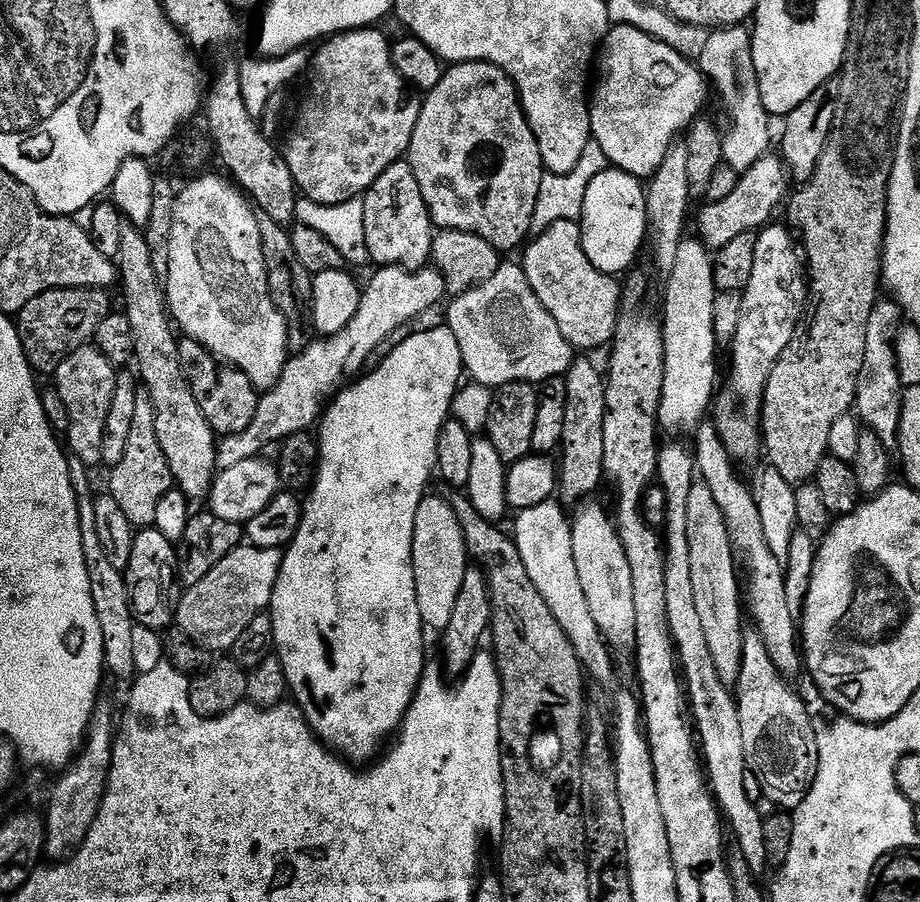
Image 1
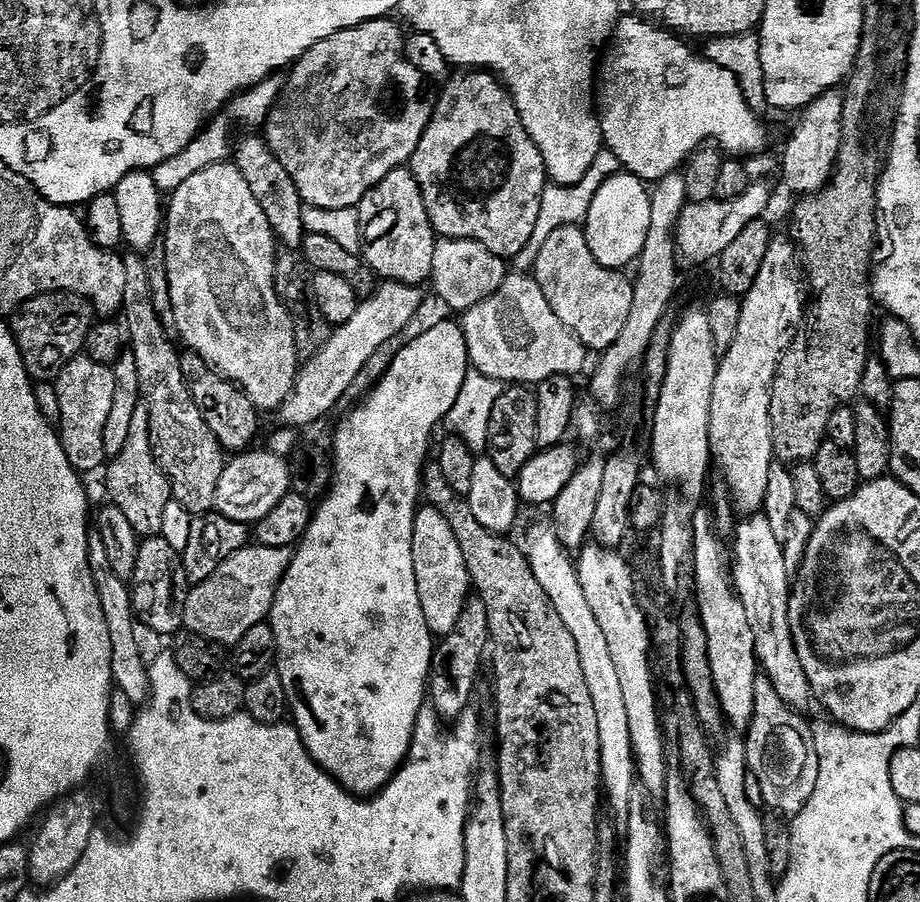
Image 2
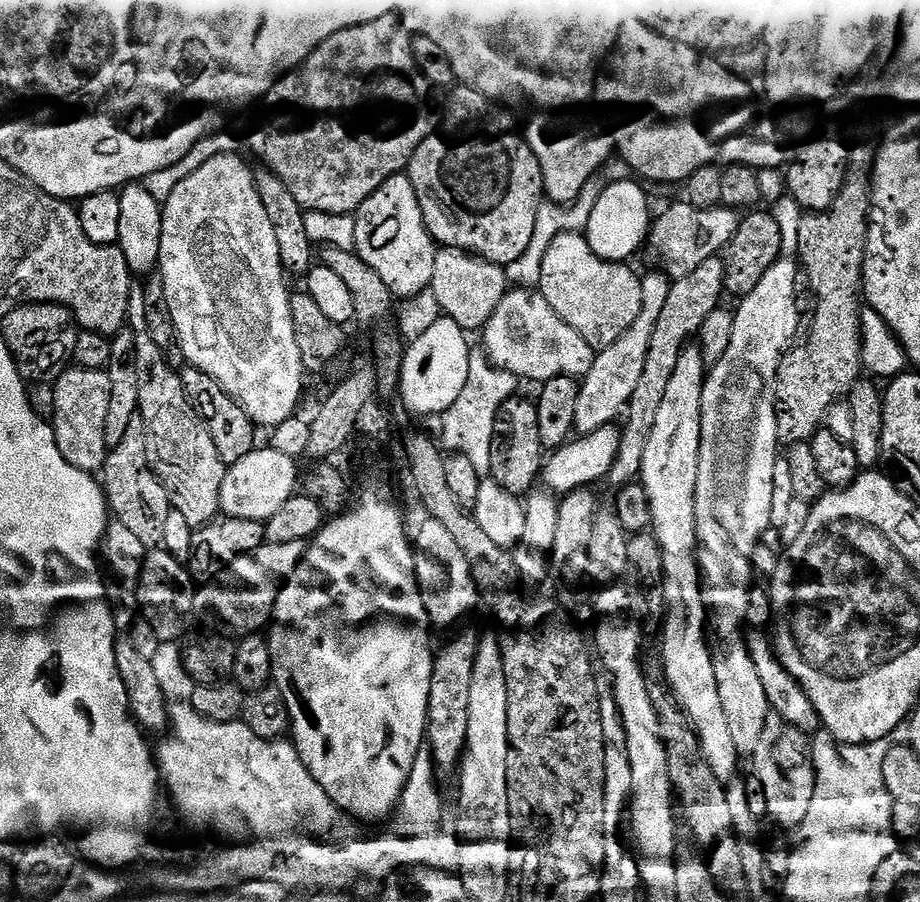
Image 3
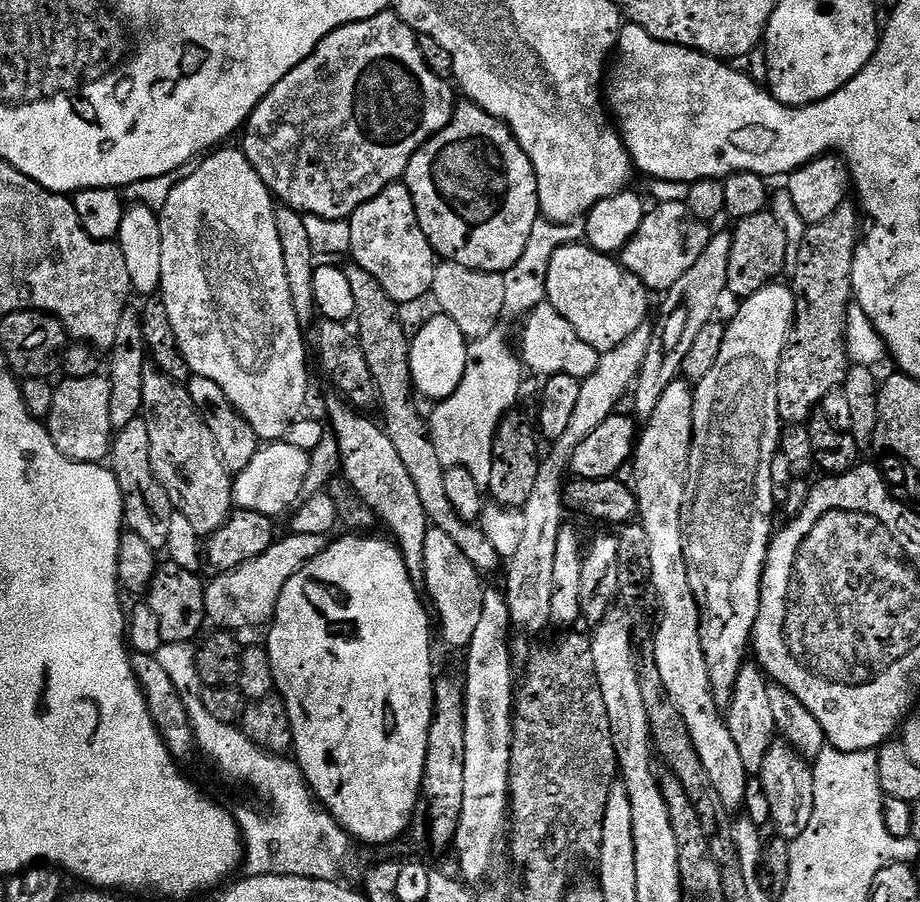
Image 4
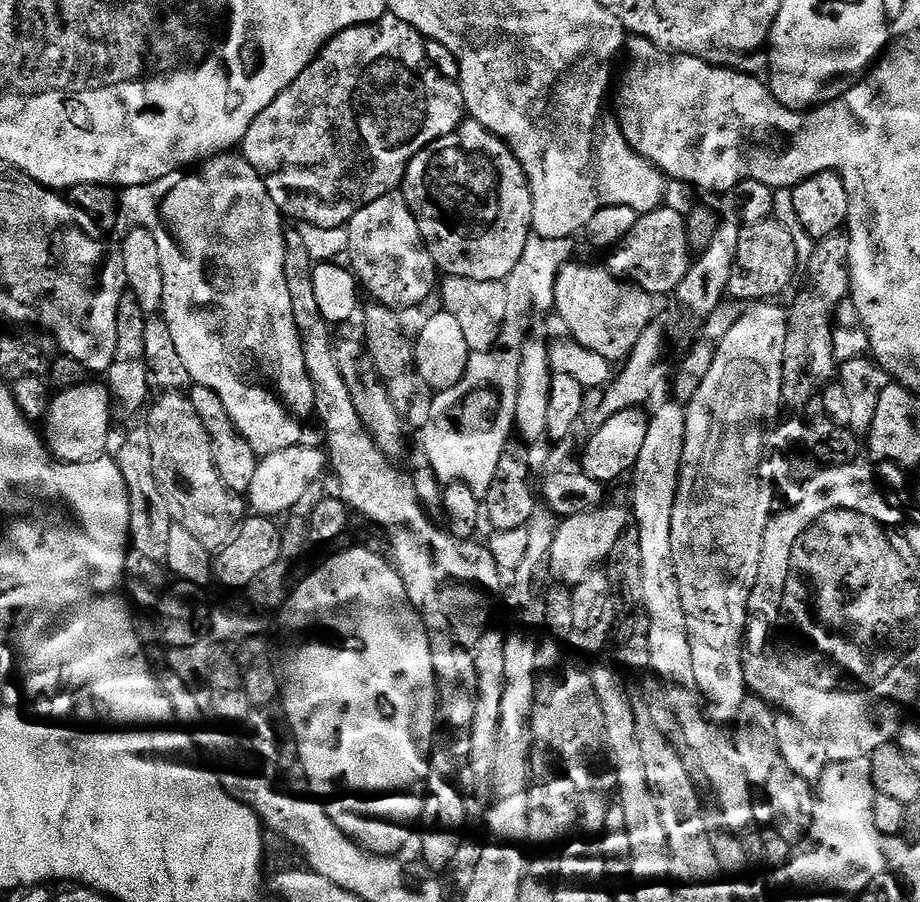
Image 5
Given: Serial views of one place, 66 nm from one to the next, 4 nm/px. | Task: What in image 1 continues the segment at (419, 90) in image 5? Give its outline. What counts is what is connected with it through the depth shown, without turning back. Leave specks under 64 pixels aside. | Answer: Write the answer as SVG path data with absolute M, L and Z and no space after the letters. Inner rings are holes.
M369 26L367 28L357 28L350 32L339 33L327 41L323 45L317 56L313 55L310 60L310 73L312 77L308 80L308 93L304 96L304 101L300 104L300 109L296 112L296 121L292 124L292 129L288 132L288 141L282 144L282 155L286 166L290 166L290 174L294 174L294 182L297 189L307 199L318 202L319 204L341 204L342 202L350 202L357 198L363 197L370 186L374 186L376 179L384 173L392 164L401 163L405 159L410 142L414 138L414 128L418 126L420 118L420 109L422 107L419 99L415 100L411 96L410 86L402 78L402 74L398 72L392 61L392 46L393 41L387 40L382 33L379 32L379 27Z

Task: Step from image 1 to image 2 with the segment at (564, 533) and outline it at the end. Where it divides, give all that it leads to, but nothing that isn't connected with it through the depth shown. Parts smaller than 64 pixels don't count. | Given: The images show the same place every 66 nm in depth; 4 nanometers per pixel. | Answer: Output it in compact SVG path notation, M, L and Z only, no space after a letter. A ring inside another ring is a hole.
M545 526L532 540L532 545L527 545L526 555L530 566L534 570L534 578L538 578L538 586L546 590L546 598L558 610L562 622L566 622L566 630L574 637L574 643L578 646L578 659L582 661L582 670L586 677L586 686L590 686L590 698L594 701L594 710L598 717L598 742L602 750L602 788L606 793L606 804L612 807L615 823L620 826L627 825L630 806L634 799L632 790L636 788L638 777L636 775L636 759L634 758L634 746L630 742L630 721L626 715L626 701L622 695L622 681L618 678L618 670L614 666L614 658L610 655L610 646L606 643L602 626L598 618L590 611L590 605L586 603L586 593L582 590L582 582L576 573L576 565L567 548L562 546L551 527Z

